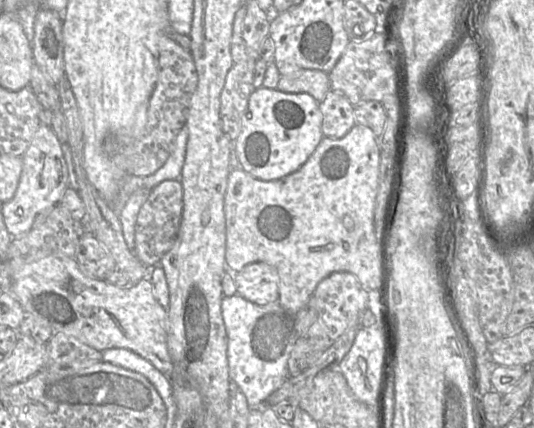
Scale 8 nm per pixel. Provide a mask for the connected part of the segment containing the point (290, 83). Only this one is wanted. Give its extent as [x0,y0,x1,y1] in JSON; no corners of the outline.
[277,69,330,102]

